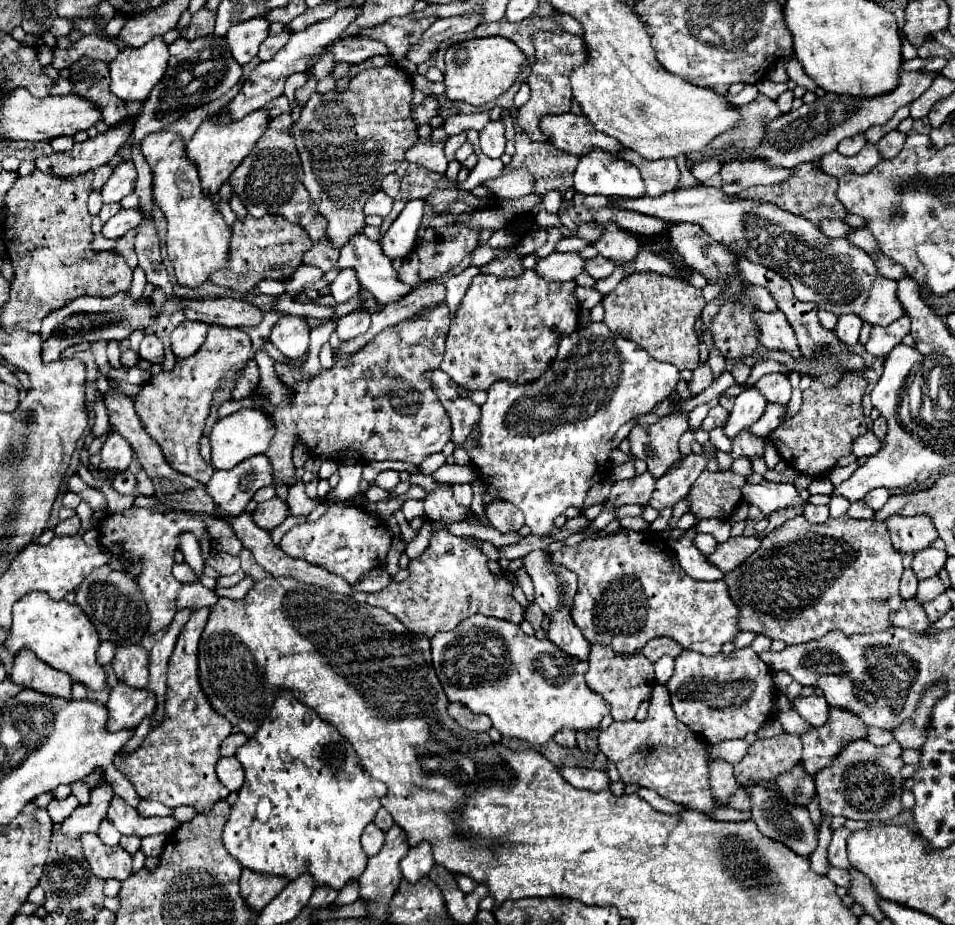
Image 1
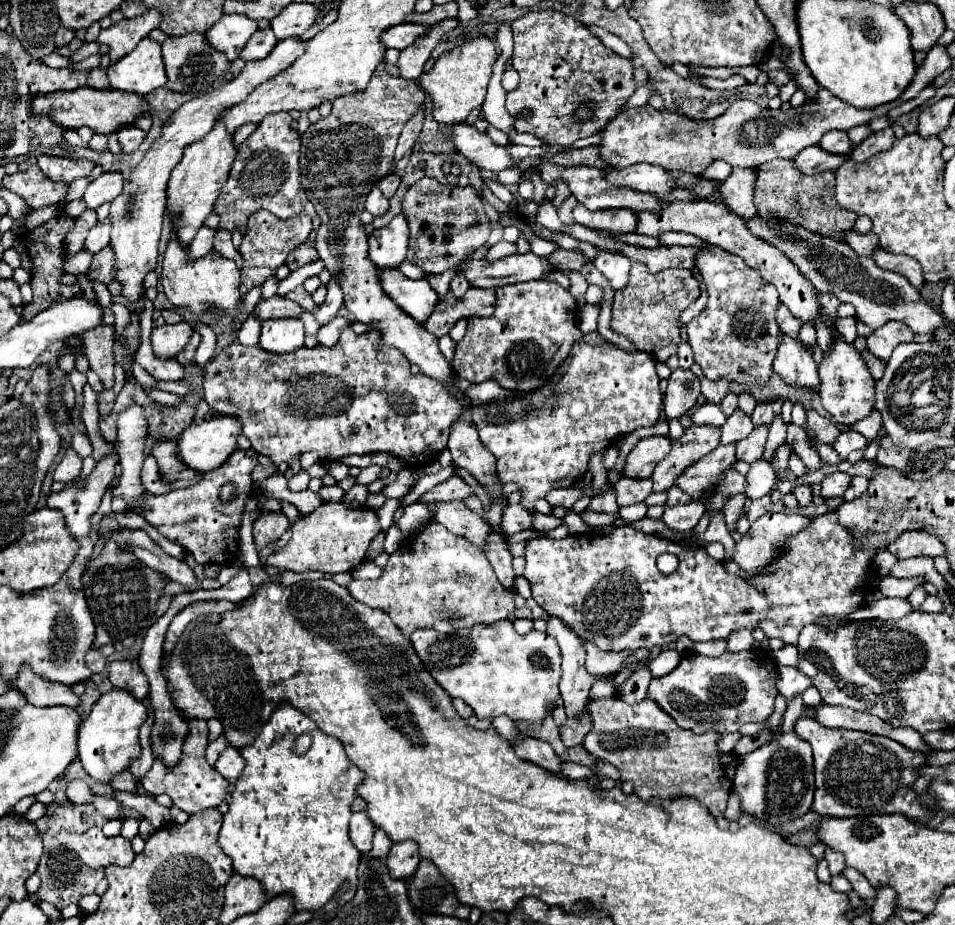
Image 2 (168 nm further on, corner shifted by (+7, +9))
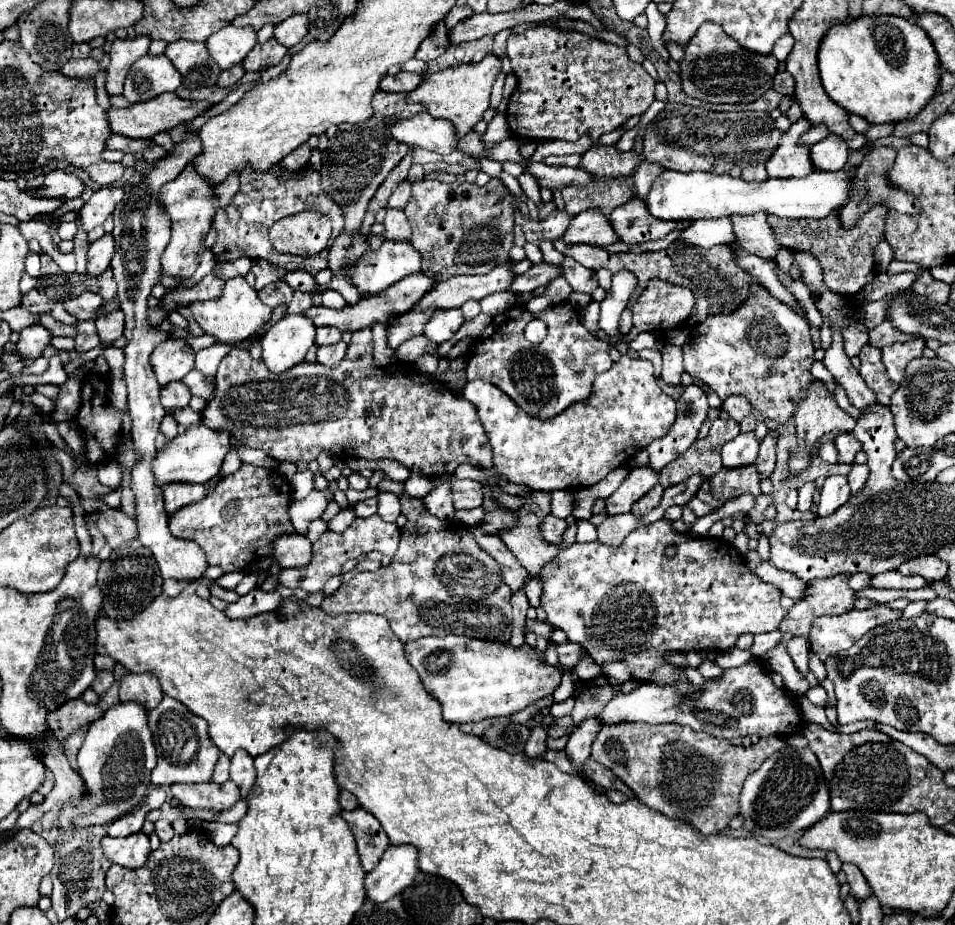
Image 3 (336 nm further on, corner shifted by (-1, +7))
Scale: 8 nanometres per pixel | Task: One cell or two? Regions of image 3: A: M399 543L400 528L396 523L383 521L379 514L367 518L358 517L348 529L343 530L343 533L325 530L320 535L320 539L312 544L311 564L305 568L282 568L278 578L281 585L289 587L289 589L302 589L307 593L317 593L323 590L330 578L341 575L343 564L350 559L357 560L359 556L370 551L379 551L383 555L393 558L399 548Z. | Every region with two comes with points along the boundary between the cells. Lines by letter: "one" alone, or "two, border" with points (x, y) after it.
A: one

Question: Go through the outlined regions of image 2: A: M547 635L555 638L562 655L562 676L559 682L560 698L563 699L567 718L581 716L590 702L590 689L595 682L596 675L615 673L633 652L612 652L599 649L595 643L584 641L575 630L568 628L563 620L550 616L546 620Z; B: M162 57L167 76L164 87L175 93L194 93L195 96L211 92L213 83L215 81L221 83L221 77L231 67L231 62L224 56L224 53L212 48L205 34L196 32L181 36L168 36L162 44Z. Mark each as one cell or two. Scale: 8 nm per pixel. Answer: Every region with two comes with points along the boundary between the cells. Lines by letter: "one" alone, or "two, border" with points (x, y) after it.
A: two, border (584, 641), (584, 667), (595, 676)
B: one

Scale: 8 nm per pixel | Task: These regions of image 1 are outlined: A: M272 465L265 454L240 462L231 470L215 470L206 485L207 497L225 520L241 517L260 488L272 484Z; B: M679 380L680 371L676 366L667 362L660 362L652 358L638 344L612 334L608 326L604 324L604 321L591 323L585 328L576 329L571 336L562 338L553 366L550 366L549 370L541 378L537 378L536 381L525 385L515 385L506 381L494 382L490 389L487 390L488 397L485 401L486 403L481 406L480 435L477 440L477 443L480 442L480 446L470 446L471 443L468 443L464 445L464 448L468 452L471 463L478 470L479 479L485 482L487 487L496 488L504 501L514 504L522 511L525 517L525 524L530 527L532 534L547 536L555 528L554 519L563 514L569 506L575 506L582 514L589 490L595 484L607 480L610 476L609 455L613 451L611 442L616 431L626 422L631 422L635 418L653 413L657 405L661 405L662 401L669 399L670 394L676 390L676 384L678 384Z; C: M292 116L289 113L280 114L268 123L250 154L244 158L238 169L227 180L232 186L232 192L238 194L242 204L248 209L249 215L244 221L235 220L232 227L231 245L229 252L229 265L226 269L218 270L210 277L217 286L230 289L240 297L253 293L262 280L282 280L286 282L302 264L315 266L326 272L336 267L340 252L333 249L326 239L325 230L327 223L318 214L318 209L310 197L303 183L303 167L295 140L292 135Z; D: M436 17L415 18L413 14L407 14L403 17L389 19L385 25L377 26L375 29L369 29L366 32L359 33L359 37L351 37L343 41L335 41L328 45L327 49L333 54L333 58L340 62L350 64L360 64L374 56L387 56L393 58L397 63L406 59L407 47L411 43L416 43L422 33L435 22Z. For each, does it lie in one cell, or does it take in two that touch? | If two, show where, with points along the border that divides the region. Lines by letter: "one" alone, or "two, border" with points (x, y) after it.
A: one
B: one
C: two, border (249, 215), (260, 217), (276, 214), (297, 223), (311, 241), (301, 262)
D: two, border (359, 37), (369, 36), (378, 39), (388, 48), (390, 55)

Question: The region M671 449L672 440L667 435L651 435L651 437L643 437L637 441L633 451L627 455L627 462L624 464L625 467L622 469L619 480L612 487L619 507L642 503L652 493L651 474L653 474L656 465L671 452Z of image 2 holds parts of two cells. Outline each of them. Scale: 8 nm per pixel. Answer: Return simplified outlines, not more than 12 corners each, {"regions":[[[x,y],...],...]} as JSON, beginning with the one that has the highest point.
{"regions":[[[667,435],[637,441],[621,475],[650,478],[671,452]],[[620,476],[613,484],[619,507],[642,503],[650,478]]]}

